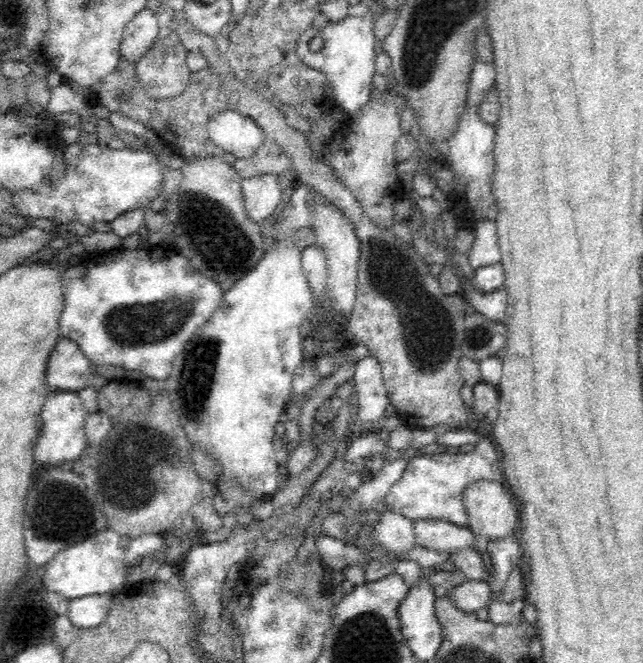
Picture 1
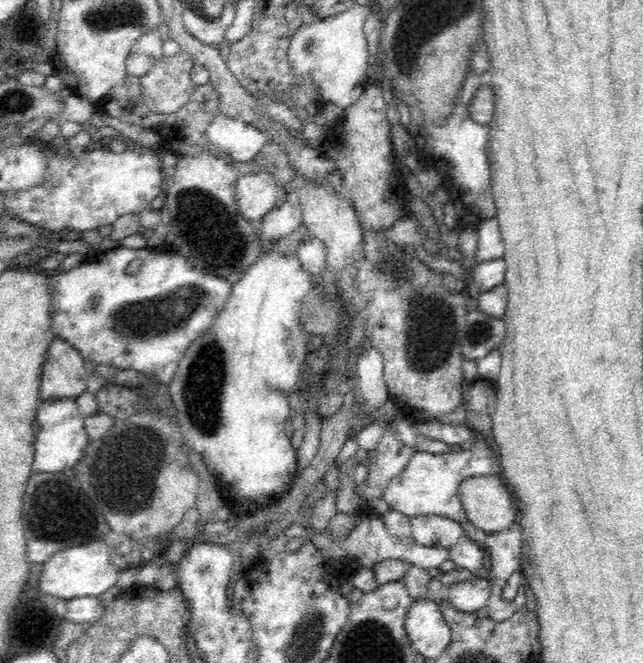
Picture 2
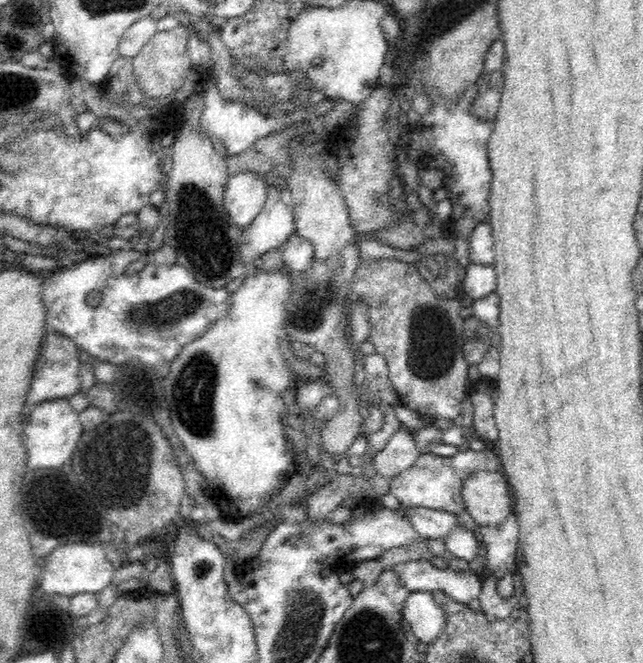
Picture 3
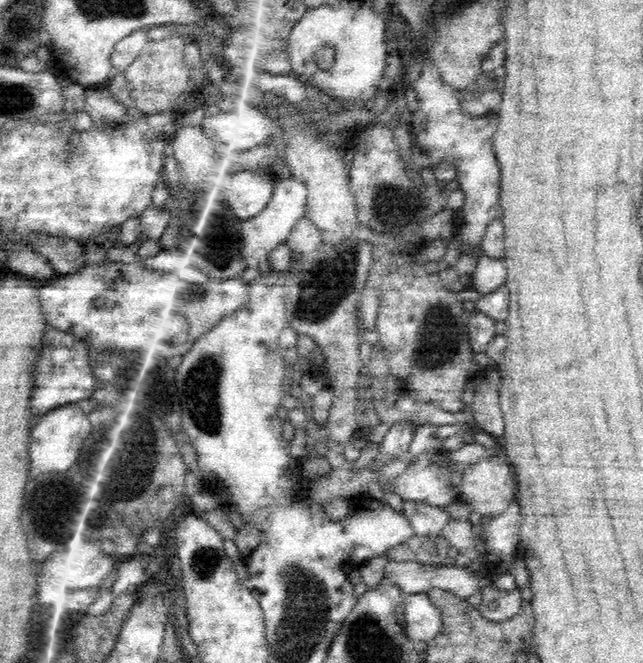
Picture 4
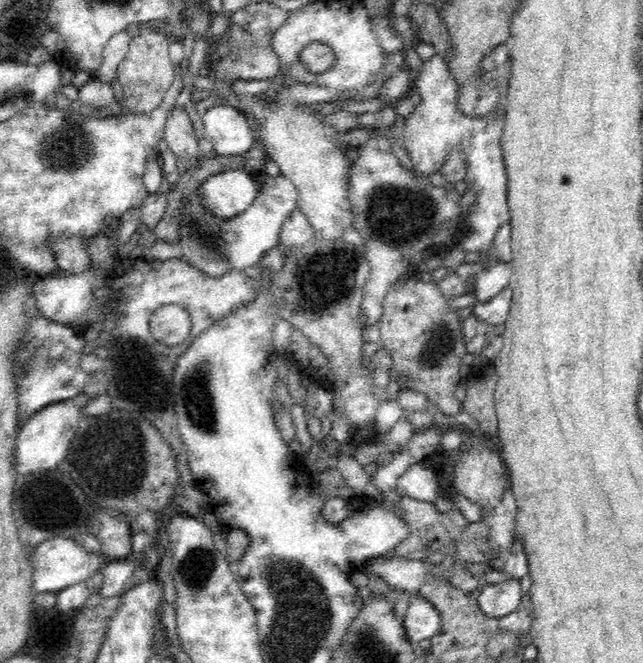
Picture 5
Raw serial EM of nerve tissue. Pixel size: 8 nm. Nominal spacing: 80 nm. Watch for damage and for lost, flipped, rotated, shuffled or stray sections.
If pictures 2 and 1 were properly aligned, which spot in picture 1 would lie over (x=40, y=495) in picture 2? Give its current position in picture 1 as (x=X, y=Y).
(x=43, y=492)

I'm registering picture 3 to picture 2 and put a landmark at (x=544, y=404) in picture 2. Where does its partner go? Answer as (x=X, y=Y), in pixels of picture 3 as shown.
(x=540, y=404)

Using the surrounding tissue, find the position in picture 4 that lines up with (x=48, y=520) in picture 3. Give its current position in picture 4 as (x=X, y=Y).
(x=50, y=526)

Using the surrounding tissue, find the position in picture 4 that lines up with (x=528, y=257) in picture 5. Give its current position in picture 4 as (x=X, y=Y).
(x=525, y=255)

